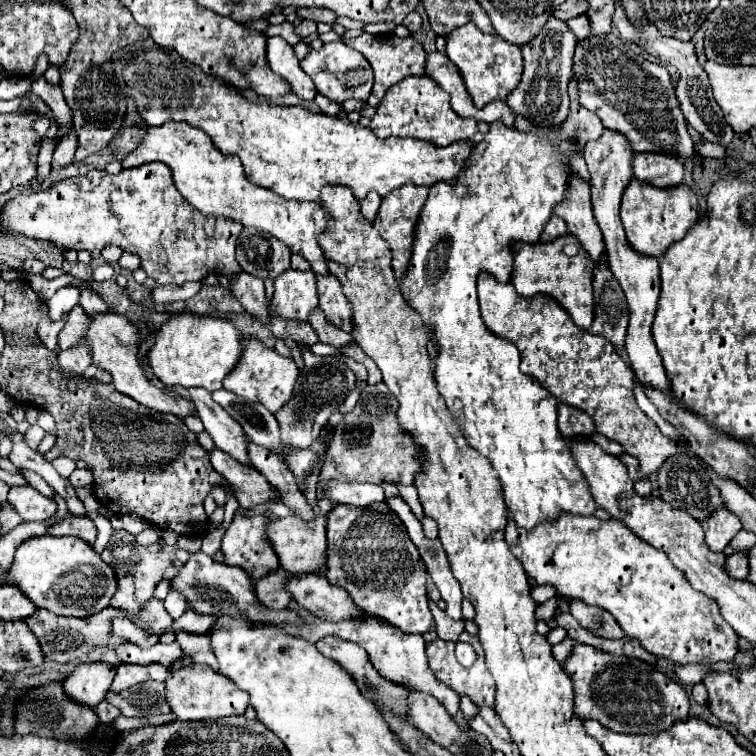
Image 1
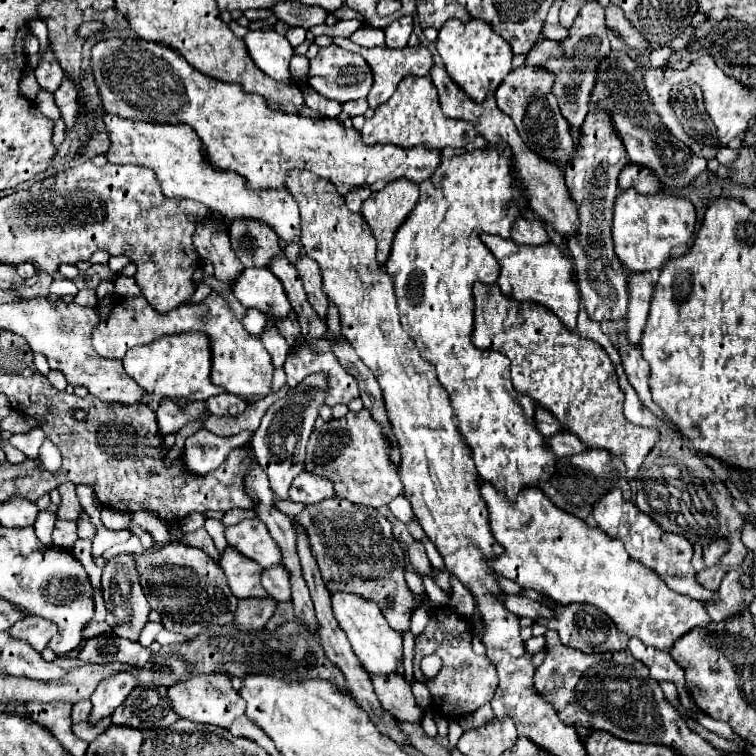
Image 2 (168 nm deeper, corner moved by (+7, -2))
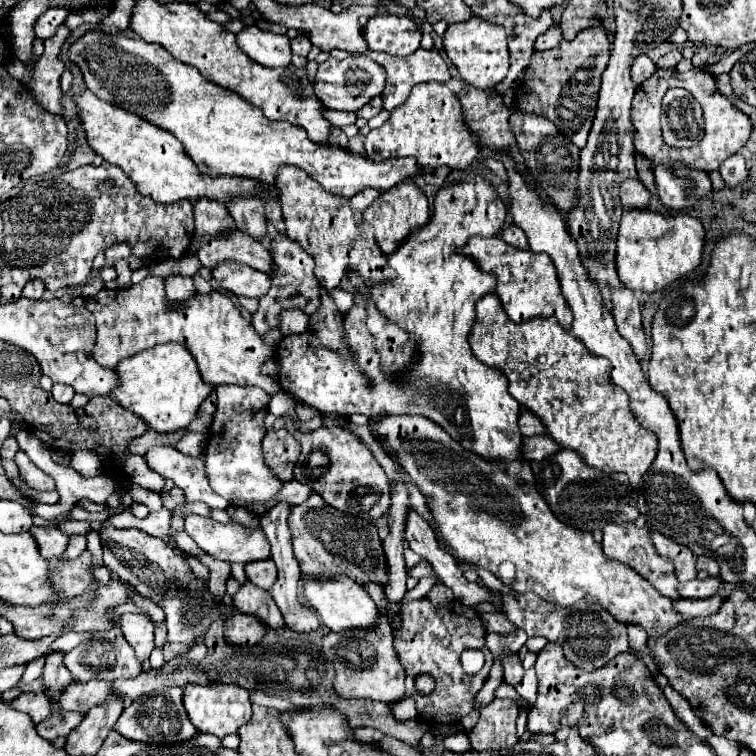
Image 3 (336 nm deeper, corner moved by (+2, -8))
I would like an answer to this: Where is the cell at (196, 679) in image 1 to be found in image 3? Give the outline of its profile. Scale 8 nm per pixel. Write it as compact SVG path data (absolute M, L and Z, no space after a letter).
M214 684L214 686L186 686L184 688L184 706L188 710L190 722L202 732L202 734L214 734L218 738L224 738L228 734L234 734L242 724L250 720L252 704L250 704L250 692L238 684Z

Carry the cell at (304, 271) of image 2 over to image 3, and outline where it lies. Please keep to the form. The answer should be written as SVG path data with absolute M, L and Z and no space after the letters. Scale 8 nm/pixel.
M276 234L276 238L270 244L270 254L274 262L274 276L270 276L272 286L270 286L270 292L262 296L260 306L252 316L252 326L260 336L264 336L268 330L278 328L278 316L284 310L298 308L304 314L312 316L320 306L320 284L314 276L314 260L310 258L310 254L304 252L302 246L290 240L286 234Z

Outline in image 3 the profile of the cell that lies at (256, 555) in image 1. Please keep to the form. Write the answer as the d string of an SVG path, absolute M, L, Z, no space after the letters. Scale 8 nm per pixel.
M246 582L234 596L234 606L242 614L256 616L262 624L266 624L272 630L284 628L282 614L278 612L278 606L274 604L274 598L270 592Z

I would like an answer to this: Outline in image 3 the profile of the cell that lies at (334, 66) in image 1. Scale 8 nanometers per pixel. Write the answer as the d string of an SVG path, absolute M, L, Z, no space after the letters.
M352 56L346 60L328 58L318 68L314 90L326 108L342 110L342 112L358 112L376 94L382 92L384 80L386 80L386 72L380 68L380 64L376 64L374 60L370 60L366 56Z

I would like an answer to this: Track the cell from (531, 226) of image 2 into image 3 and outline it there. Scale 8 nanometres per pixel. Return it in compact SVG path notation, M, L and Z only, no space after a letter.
M510 224L510 226L502 232L502 240L508 242L510 246L514 246L514 248L520 248L520 250L526 250L526 248L528 248L526 234L524 234L524 230L518 228L516 224Z

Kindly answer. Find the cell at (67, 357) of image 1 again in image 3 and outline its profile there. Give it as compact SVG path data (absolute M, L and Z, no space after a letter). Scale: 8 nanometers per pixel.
M54 384L52 396L54 396L56 402L68 404L68 402L72 400L72 396L74 396L74 388L70 388L70 386L66 386L66 384Z

